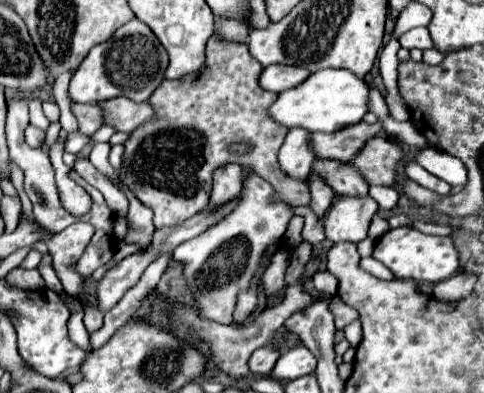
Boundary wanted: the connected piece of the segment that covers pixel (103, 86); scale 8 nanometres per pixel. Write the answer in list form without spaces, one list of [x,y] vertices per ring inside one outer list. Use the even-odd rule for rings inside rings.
[[[126,23],[114,33],[110,41],[90,49],[90,53],[86,55],[86,59],[70,79],[68,95],[74,103],[96,103],[118,95],[126,95],[134,101],[146,101],[152,95],[152,91],[160,85],[160,81],[164,79],[164,71],[168,67],[166,49],[160,45],[158,39],[150,47],[144,41],[136,41],[132,25],[136,23]],[[148,51],[154,51],[156,59],[152,63],[144,61],[148,59]]]

